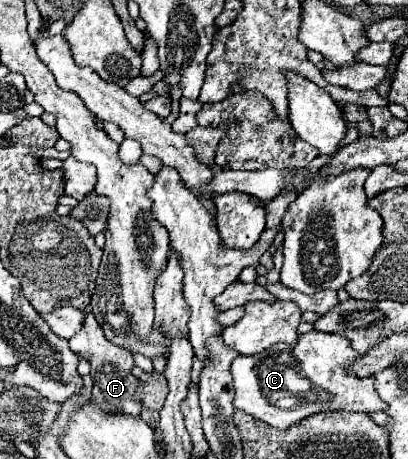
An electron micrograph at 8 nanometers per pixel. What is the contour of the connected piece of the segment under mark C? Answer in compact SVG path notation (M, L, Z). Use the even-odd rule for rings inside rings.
M318 330L298 334L294 346L274 344L260 354L238 356L230 368L236 388L234 406L274 428L290 428L324 410L386 412L388 406L376 396L372 376L364 380L348 376L348 364L358 360L358 356L360 354L352 348L350 340L344 340L344 336L340 338L332 332Z

